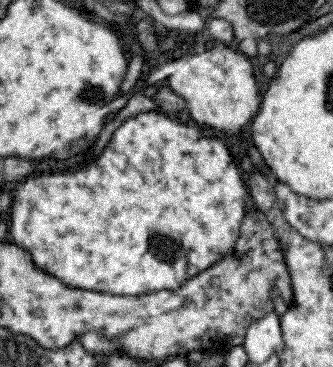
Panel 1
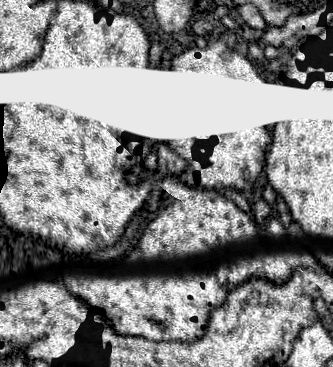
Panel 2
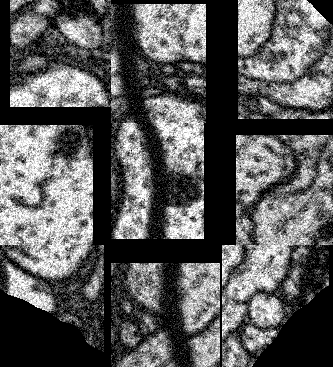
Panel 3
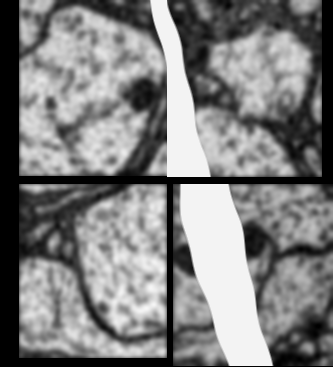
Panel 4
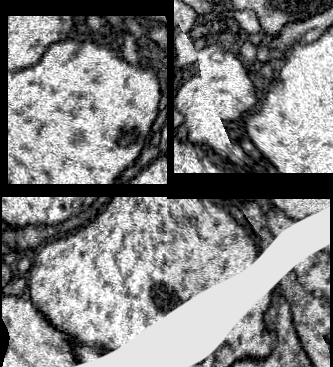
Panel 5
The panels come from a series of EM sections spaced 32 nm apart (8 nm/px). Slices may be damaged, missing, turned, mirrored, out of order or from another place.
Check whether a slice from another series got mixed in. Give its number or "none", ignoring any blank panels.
none

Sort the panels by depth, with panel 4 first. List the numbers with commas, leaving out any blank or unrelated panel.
4, 3, 2, 5, 1

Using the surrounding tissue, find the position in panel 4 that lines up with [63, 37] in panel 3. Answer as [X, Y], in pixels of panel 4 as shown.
[188, 3]

